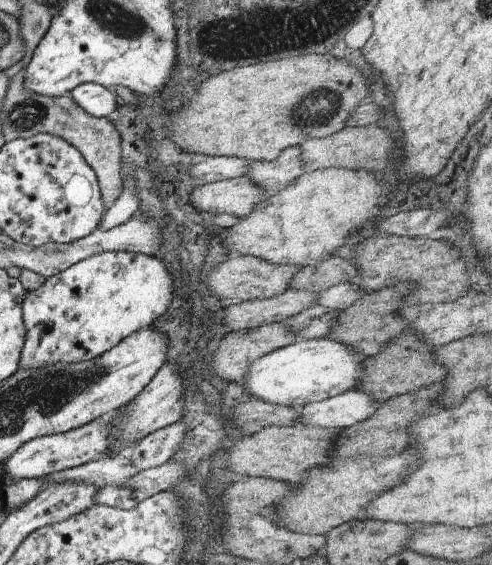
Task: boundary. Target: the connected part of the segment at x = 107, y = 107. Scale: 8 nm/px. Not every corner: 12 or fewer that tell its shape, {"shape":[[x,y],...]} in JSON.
{"shape":[[82,83],[70,93],[94,117],[118,109],[115,94],[98,83]]}

